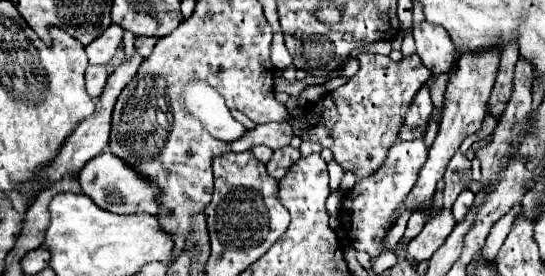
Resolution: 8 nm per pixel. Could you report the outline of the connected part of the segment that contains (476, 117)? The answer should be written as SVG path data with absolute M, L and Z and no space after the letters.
M487 48L487 50L467 52L457 60L457 70L455 70L455 74L449 76L449 84L447 84L447 90L445 90L445 106L443 106L443 118L441 118L441 124L439 124L437 138L435 138L435 142L429 150L427 162L423 164L423 168L419 172L417 184L411 188L409 196L397 208L395 220L401 218L405 212L417 212L421 206L429 204L429 200L435 194L435 184L437 184L437 180L443 178L451 156L459 150L459 144L467 136L475 134L481 128L483 118L487 114L487 100L489 100L489 94L491 94L491 88L493 88L493 82L495 82L495 74L497 74L497 68L499 68L499 56L501 56L499 48Z

